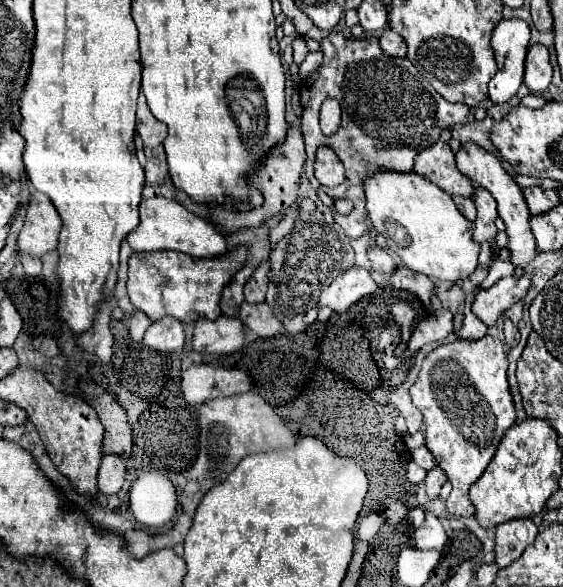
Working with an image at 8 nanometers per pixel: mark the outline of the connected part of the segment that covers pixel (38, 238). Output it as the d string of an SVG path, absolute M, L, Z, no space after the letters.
M36 191L30 199L26 221L18 235L18 253L42 257L48 251L54 251L58 245L60 227L62 221L58 217L58 211L46 195Z

